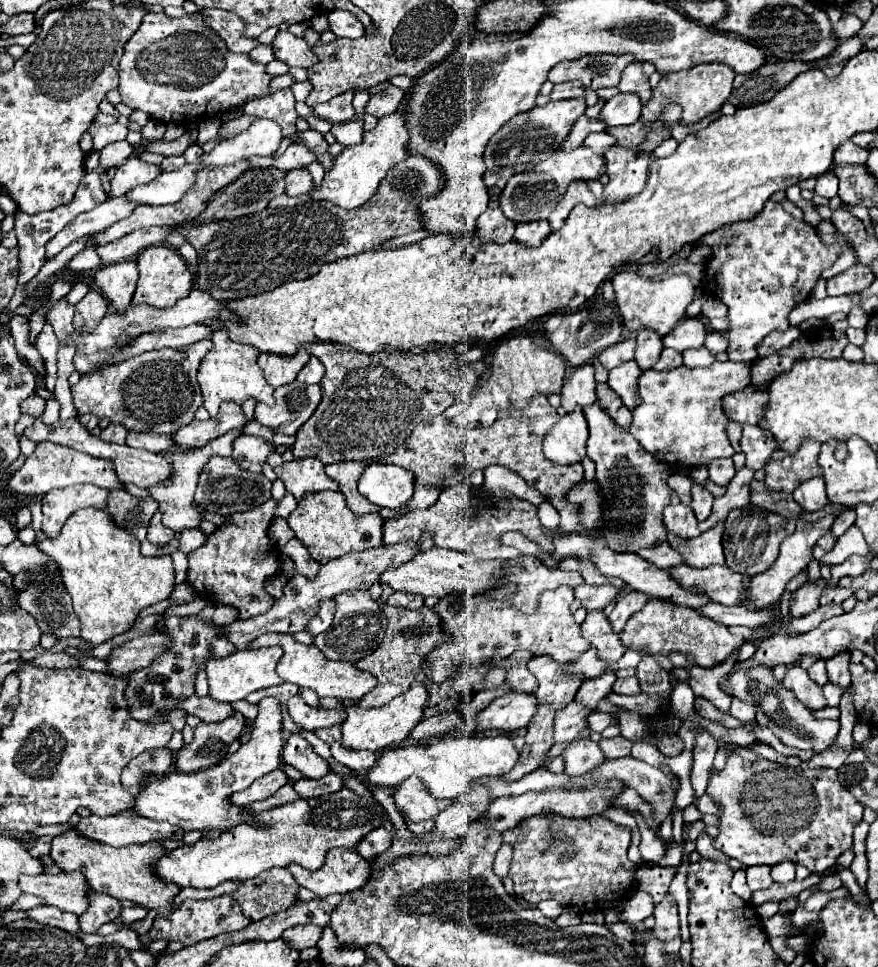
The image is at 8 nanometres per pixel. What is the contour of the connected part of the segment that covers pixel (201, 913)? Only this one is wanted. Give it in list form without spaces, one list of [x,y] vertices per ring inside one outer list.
[[[221,894],[221,896],[209,898],[209,900],[185,900],[177,910],[173,910],[173,914],[157,916],[153,926],[149,928],[147,936],[151,940],[181,942],[183,946],[191,946],[201,940],[213,938],[217,934],[223,934],[223,932],[247,928],[249,924],[251,924],[251,920],[241,912],[241,906],[237,904],[237,900],[233,900],[233,894]]]

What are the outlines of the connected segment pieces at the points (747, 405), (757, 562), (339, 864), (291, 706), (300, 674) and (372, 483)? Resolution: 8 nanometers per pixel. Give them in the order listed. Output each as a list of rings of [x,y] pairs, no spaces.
[[[753,384],[741,392],[723,396],[725,416],[741,424],[757,424],[763,414],[763,404],[767,404],[767,390],[755,388]]]
[[[745,508],[729,512],[725,520],[723,534],[723,550],[727,566],[745,578],[751,578],[759,572],[765,572],[779,556],[779,544],[795,530],[795,520],[785,518],[781,514],[763,510],[763,508]]]
[[[349,848],[329,850],[325,854],[325,864],[315,872],[309,872],[299,864],[291,864],[287,870],[293,874],[299,886],[305,886],[319,896],[359,890],[371,874],[369,862]]]
[[[299,696],[289,698],[287,712],[289,712],[291,720],[307,732],[313,732],[317,728],[329,728],[329,726],[345,720],[345,710],[327,710],[327,708],[315,710],[315,708],[309,708]]]
[[[265,634],[259,636],[257,640],[253,640],[253,644],[249,644],[251,648],[257,646],[279,646],[285,652],[285,664],[279,664],[279,676],[285,682],[293,682],[297,686],[305,686],[305,688],[313,688],[319,698],[325,696],[333,696],[333,698],[349,698],[349,700],[359,700],[365,692],[369,692],[377,680],[373,674],[357,670],[351,662],[335,662],[335,660],[325,660],[325,656],[321,656],[321,652],[317,652],[317,646],[305,646],[293,640],[291,634]]]
[[[369,464],[359,478],[361,494],[377,504],[391,510],[407,508],[413,496],[413,472],[393,464]]]

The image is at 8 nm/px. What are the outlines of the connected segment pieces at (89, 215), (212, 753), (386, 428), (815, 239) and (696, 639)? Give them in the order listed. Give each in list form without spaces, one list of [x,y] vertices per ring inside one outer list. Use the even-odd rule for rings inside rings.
[[[125,196],[121,198],[107,198],[103,204],[99,204],[97,208],[77,216],[75,220],[71,220],[61,232],[57,232],[57,236],[53,236],[53,240],[49,240],[49,244],[45,244],[45,258],[51,260],[55,258],[63,248],[67,248],[71,242],[89,236],[89,234],[97,234],[107,230],[111,224],[127,218],[133,210],[135,210],[135,202],[129,202]]]
[[[235,712],[223,722],[197,726],[193,742],[177,750],[175,768],[179,772],[199,772],[219,764],[227,756],[229,744],[241,736],[245,722],[243,714]]]
[[[311,342],[309,352],[317,356],[325,366],[325,376],[321,380],[323,400],[317,406],[315,414],[299,428],[297,440],[293,444],[293,456],[305,458],[315,456],[323,464],[339,462],[339,460],[369,460],[369,456],[391,454],[393,448],[401,446],[413,428],[431,416],[443,414],[453,402],[461,400],[465,394],[473,392],[477,386],[477,374],[469,368],[455,350],[439,350],[439,352],[375,352],[373,356],[353,352],[349,348],[341,348],[341,344],[329,342]]]
[[[767,200],[759,216],[747,222],[735,222],[731,226],[723,226],[717,232],[711,232],[699,240],[699,244],[713,246],[713,256],[707,260],[705,274],[707,274],[707,290],[715,294],[725,306],[727,306],[727,322],[729,322],[729,348],[727,356],[733,362],[755,362],[757,360],[757,346],[759,342],[773,330],[787,330],[789,324],[789,312],[805,302],[821,274],[821,270],[831,268],[843,248],[851,248],[853,244],[847,240],[845,234],[835,232],[835,238],[831,244],[823,242],[817,228],[807,224],[805,220],[793,218],[789,212],[783,210],[779,202]]]
[[[649,600],[639,612],[635,612],[627,620],[625,630],[621,632],[621,640],[631,650],[647,648],[651,654],[669,654],[671,650],[681,654],[691,652],[699,666],[713,666],[723,662],[735,648],[745,642],[741,636],[733,636],[727,626],[701,616],[697,610],[669,604],[665,600]]]

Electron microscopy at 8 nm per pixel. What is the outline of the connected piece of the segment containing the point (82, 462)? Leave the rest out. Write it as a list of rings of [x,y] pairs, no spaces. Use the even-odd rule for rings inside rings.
[[[39,442],[35,452],[25,460],[25,464],[9,478],[9,488],[27,496],[45,496],[53,488],[67,488],[75,484],[95,484],[107,490],[123,488],[119,478],[115,476],[113,464],[109,460],[93,458],[89,454],[77,452],[73,448],[65,448],[61,444]]]

